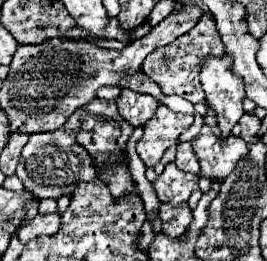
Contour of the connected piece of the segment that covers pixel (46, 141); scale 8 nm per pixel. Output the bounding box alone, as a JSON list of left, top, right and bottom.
[16,99,132,199]

